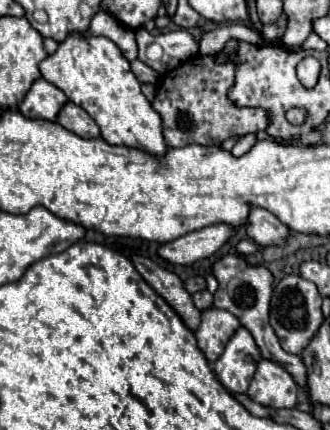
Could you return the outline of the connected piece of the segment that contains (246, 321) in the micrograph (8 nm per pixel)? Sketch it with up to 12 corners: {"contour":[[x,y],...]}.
{"contour":[[235,255],[213,275],[217,309],[237,315],[263,359],[307,391],[307,367],[285,353],[269,325],[273,275]]}

